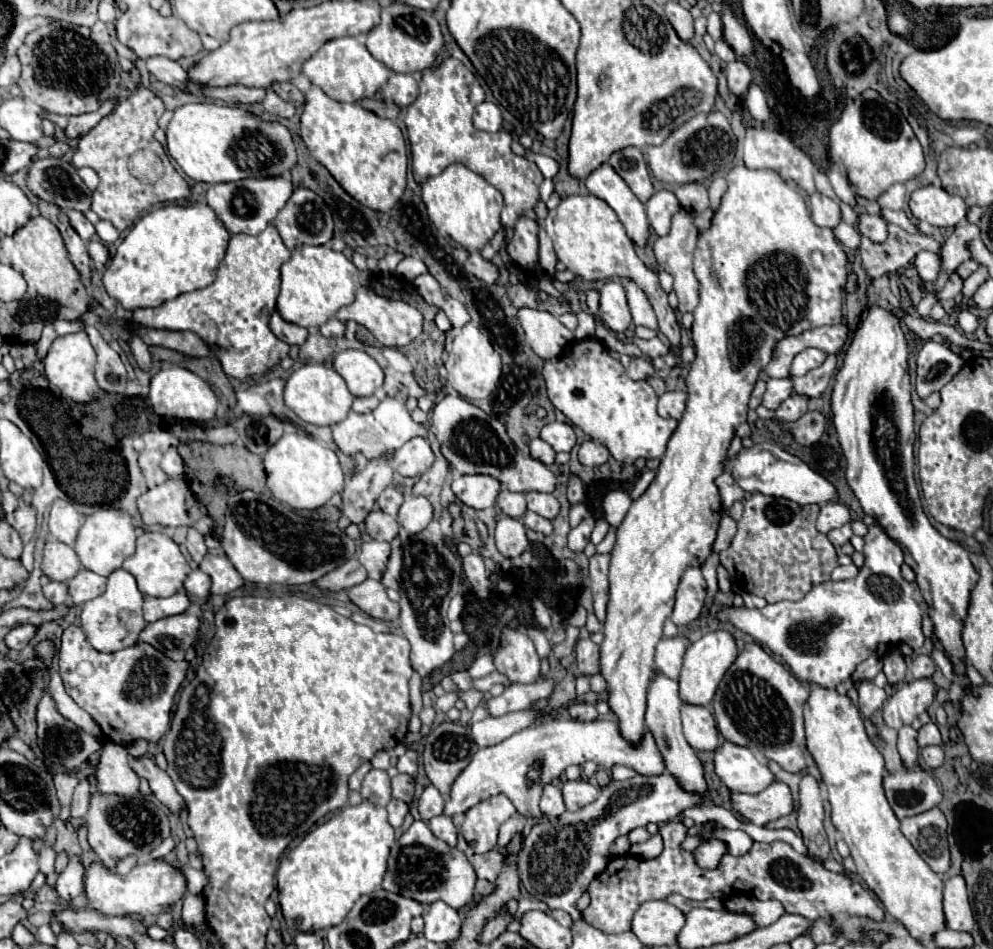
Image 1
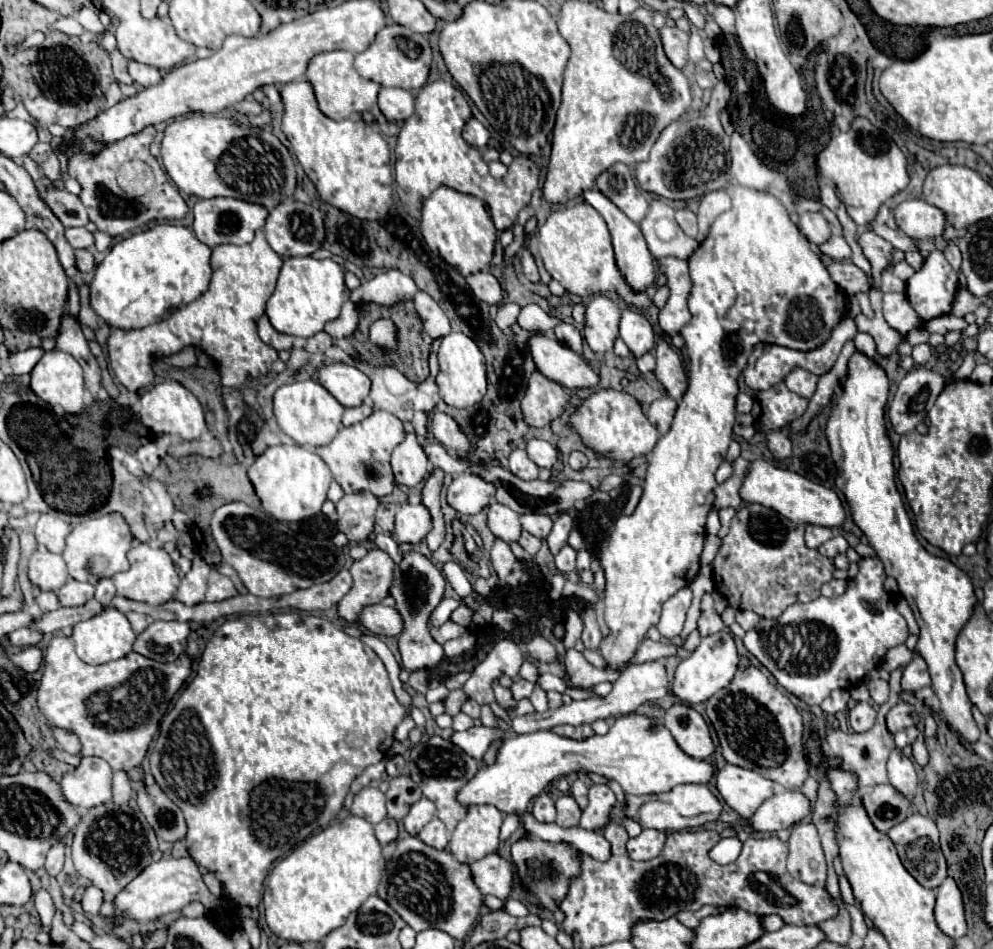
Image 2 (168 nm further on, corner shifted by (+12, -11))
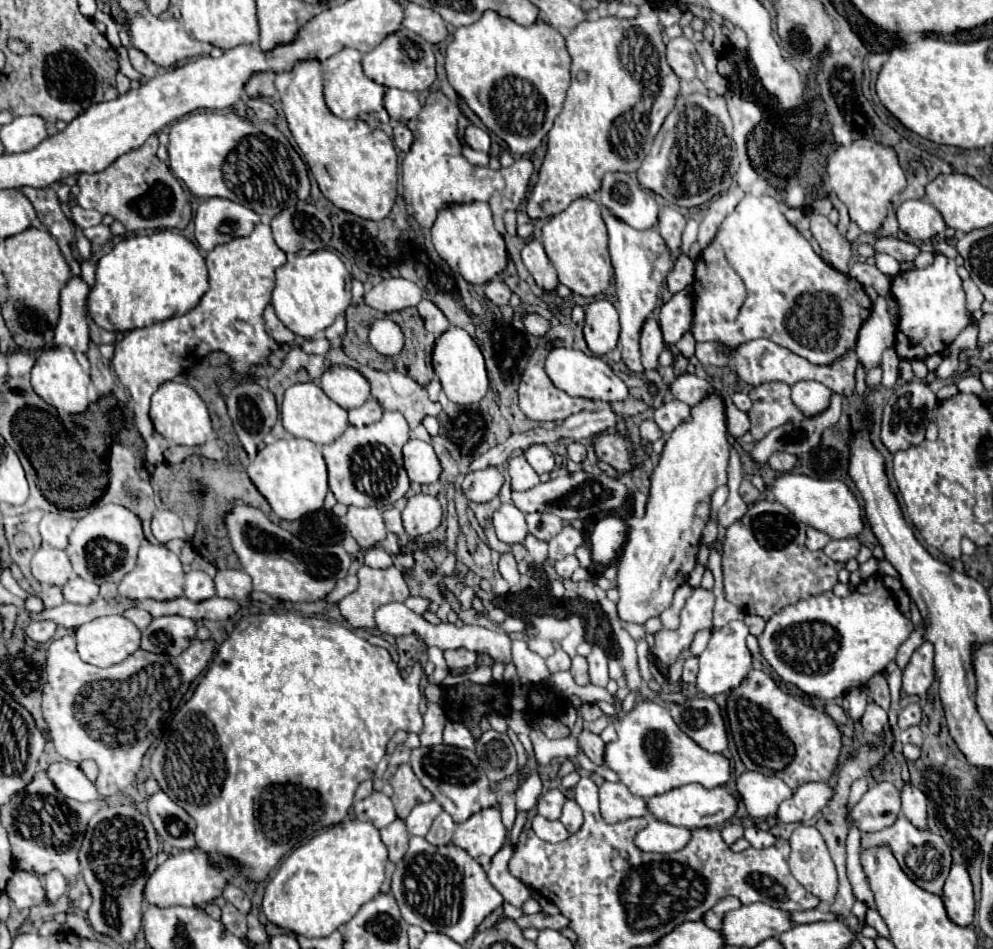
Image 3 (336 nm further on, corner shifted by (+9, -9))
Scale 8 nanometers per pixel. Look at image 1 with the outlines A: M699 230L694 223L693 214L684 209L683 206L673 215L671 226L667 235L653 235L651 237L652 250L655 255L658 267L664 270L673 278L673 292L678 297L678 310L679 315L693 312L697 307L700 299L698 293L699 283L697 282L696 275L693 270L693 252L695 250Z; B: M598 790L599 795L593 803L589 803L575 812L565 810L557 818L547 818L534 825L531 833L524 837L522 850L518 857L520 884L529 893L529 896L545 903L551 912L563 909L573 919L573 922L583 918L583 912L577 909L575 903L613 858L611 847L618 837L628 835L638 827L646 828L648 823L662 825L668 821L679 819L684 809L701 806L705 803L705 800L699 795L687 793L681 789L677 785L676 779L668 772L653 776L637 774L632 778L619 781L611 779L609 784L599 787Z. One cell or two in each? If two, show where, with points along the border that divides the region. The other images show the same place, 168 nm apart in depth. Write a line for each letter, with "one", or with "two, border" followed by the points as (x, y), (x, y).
A: one
B: one

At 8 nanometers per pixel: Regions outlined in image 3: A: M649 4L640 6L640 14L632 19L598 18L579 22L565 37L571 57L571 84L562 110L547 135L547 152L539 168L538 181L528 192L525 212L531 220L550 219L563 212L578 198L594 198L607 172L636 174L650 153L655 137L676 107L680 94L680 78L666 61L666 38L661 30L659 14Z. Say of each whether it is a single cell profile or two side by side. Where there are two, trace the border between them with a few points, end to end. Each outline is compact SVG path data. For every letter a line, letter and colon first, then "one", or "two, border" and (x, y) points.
A: one

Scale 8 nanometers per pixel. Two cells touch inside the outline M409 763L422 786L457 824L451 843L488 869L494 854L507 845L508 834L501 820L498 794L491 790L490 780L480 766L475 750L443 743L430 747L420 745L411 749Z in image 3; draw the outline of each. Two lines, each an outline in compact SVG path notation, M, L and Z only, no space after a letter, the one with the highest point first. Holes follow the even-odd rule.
M447 744L411 749L410 767L422 786L433 795L433 799L450 814L456 824L468 820L472 814L489 807L497 807L498 794L491 790L486 772L480 766L475 750L458 748Z
M497 806L483 808L472 814L468 820L457 824L451 843L465 850L486 870L494 854L507 845L507 836Z

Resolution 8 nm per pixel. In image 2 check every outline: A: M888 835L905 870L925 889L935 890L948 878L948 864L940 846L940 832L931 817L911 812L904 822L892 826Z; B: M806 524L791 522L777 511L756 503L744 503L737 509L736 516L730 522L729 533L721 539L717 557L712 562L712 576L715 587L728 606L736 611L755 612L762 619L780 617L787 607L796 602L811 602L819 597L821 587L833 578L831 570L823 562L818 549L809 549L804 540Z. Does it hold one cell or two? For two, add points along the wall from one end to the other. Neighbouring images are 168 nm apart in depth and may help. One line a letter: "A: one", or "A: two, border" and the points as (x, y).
A: one
B: one

